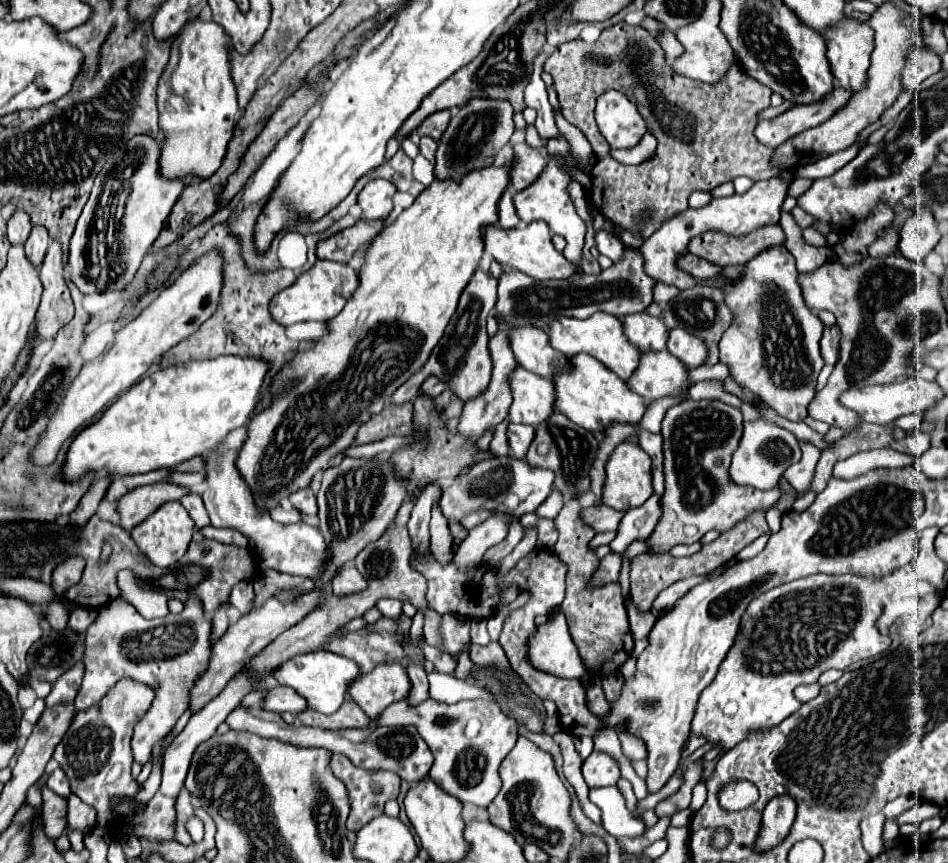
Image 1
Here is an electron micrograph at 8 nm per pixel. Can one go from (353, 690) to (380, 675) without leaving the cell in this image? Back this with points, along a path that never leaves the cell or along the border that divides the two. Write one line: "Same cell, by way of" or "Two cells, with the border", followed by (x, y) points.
Same cell, by way of (367, 682)

